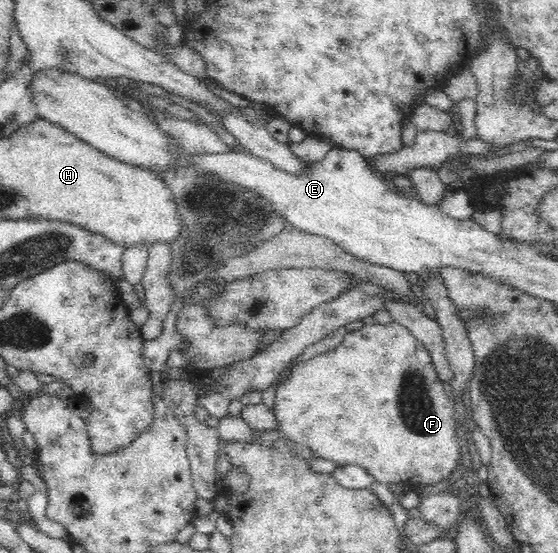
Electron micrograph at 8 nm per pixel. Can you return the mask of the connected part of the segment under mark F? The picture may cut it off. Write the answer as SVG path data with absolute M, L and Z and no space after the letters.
M392 321L389 325L363 324L355 331L347 331L344 341L333 351L324 352L317 356L298 363L291 369L290 376L285 382L276 387L274 395L273 413L277 418L277 429L284 439L294 446L302 449L308 455L315 455L323 459L334 461L338 466L360 465L373 474L375 481L388 486L407 483L409 485L429 485L437 483L450 476L460 460L460 445L455 435L456 417L454 408L447 398L445 387L438 379L436 367L433 365L432 357L413 333L404 325Z

